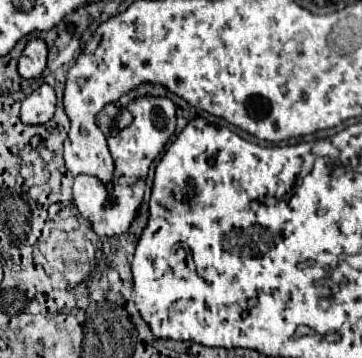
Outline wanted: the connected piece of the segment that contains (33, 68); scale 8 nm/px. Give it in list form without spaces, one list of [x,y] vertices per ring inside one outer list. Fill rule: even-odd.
[[[32,38],[28,40],[20,60],[18,60],[18,72],[22,78],[36,78],[42,74],[46,66],[46,56],[48,56],[48,46],[42,38]]]

